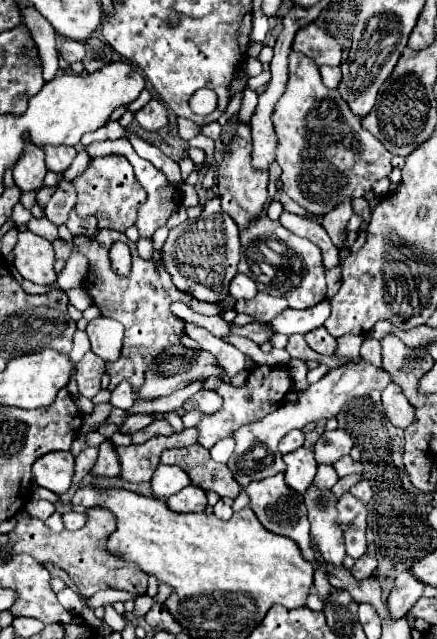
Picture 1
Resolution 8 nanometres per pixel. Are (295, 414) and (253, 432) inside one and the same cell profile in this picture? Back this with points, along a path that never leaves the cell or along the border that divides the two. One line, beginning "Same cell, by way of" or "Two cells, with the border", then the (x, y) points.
Same cell, by way of (274, 422)

